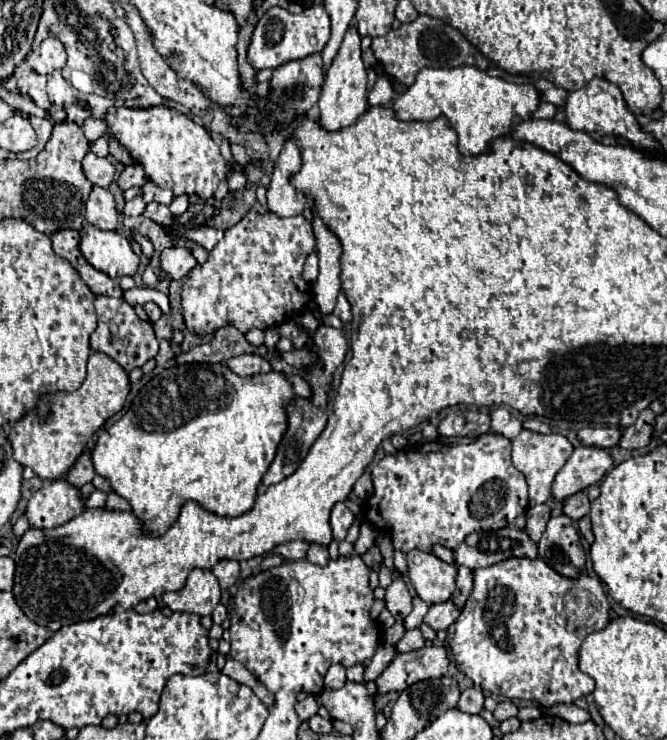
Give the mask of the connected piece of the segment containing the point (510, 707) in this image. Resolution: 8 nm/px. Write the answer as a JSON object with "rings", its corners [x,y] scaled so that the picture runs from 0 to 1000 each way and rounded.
{"rings":[[[765,946],[747,949],[747,954],[744,954],[744,959],[741,959],[741,970],[744,970],[747,976],[762,973],[762,970],[771,970],[774,965],[777,965],[777,957],[774,957],[774,951],[765,949]]]}

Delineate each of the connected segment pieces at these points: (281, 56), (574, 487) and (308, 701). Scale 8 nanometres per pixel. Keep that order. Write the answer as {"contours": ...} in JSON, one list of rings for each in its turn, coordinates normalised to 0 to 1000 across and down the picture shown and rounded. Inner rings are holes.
{"contours":[[[[468,5],[459,14],[453,14],[450,19],[438,19],[429,11],[405,11],[390,27],[387,35],[378,46],[378,57],[372,65],[372,84],[384,92],[384,95],[396,95],[396,92],[417,92],[426,84],[435,81],[447,81],[456,76],[465,76],[471,70],[483,70],[489,57],[495,51],[495,24],[486,14],[483,5]],[[465,49],[477,51],[477,59],[468,62],[465,59]]],[[[882,603],[861,605],[858,616],[828,651],[828,673],[846,676],[888,654],[897,654],[915,632],[918,632],[918,619],[909,608]]],[[[462,941],[462,943],[450,946],[450,949],[444,951],[444,962],[447,962],[450,973],[468,970],[468,968],[477,962],[477,949],[474,949],[474,943],[471,943],[471,941]]]]}

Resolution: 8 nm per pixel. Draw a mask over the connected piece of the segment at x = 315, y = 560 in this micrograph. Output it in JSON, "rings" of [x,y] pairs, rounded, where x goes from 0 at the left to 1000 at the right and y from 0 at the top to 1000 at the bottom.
{"rings":[[[465,735],[465,743],[462,743],[462,751],[459,751],[468,762],[477,762],[477,765],[489,765],[495,751],[492,751],[492,741],[489,738],[480,738],[480,735]]]}

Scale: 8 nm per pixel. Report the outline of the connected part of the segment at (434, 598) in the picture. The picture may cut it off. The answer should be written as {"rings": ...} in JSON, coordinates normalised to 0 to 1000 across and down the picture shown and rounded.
{"rings":[[[615,743],[609,749],[612,757],[612,784],[621,792],[624,803],[639,816],[657,816],[675,811],[681,800],[684,765],[669,762],[645,746]]]}

